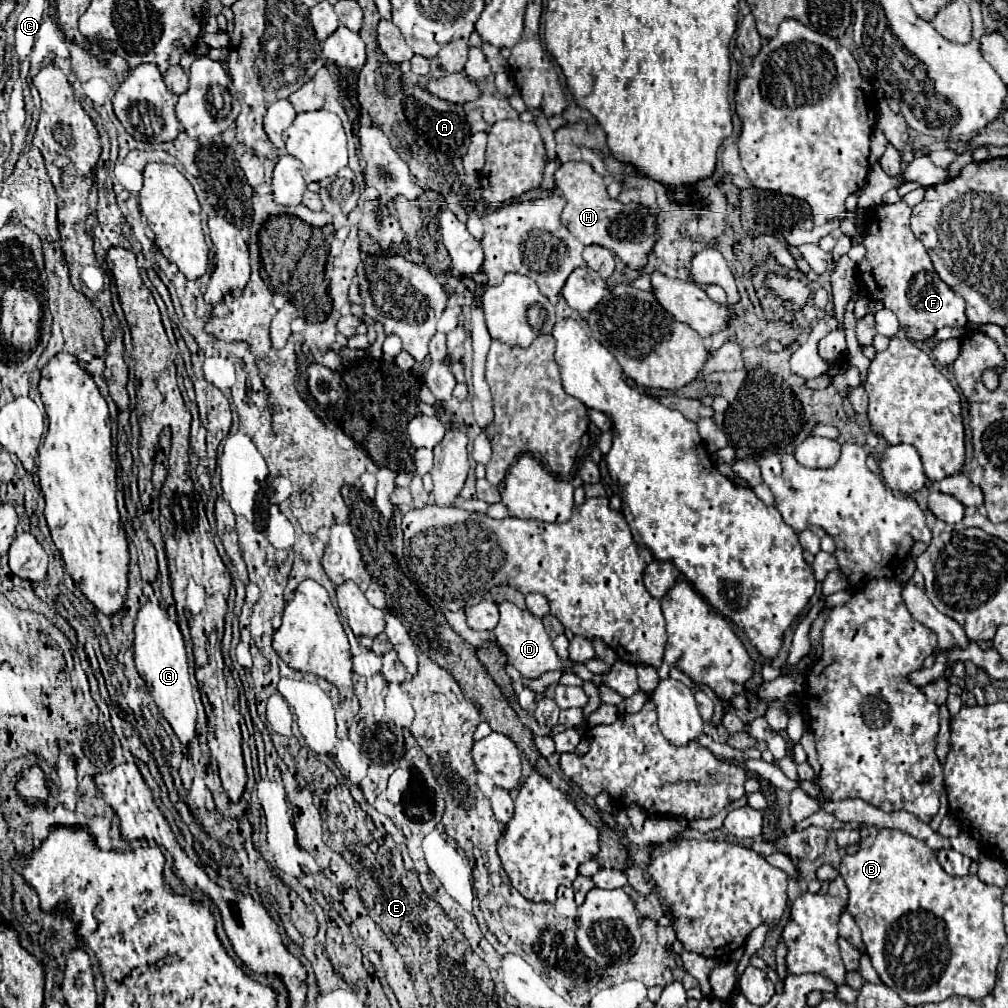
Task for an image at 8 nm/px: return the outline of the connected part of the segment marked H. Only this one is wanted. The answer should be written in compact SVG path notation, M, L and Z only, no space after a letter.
M587 162L561 164L555 170L555 184L563 192L563 198L567 200L561 214L561 222L581 244L605 246L635 270L647 264L647 254L653 250L657 234L655 230L645 230L645 218L641 206L609 200L603 178Z

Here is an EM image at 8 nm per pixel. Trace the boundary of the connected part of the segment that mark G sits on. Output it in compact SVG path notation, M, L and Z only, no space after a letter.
M149 602L139 610L139 618L135 622L135 666L139 676L145 680L161 716L171 724L181 744L187 746L195 738L197 722L197 710L189 682L189 664L179 626L159 604Z

